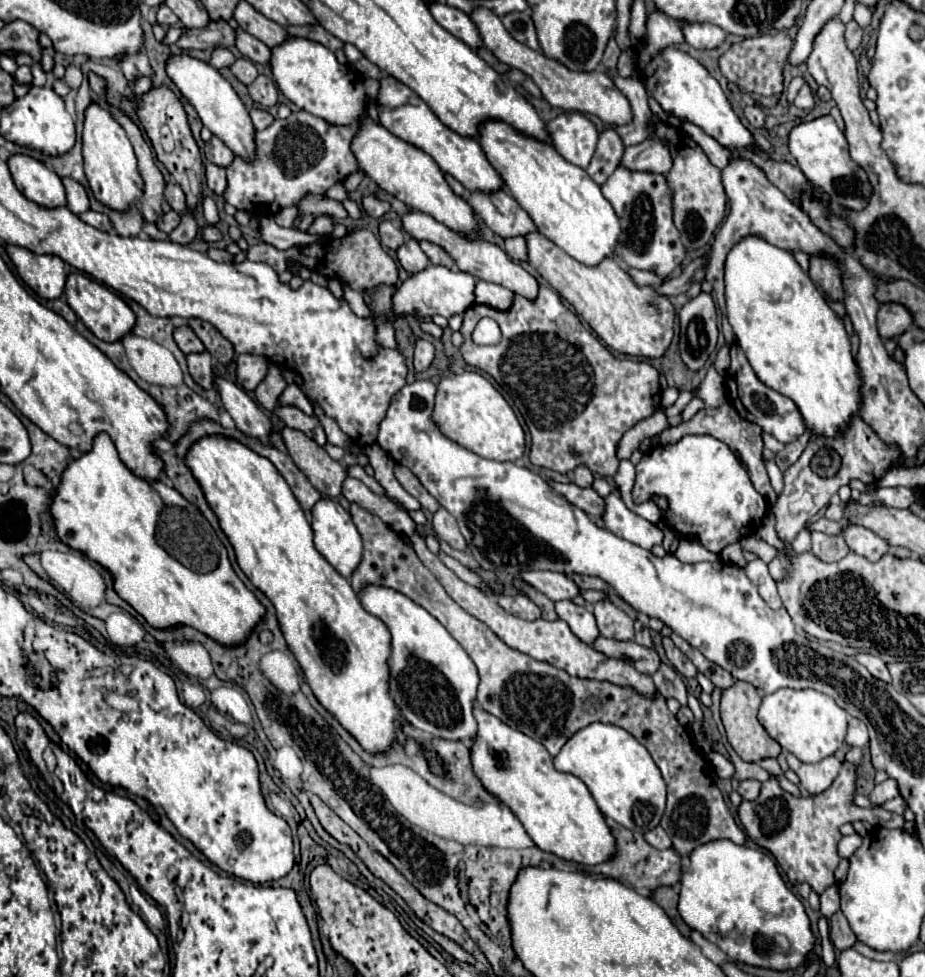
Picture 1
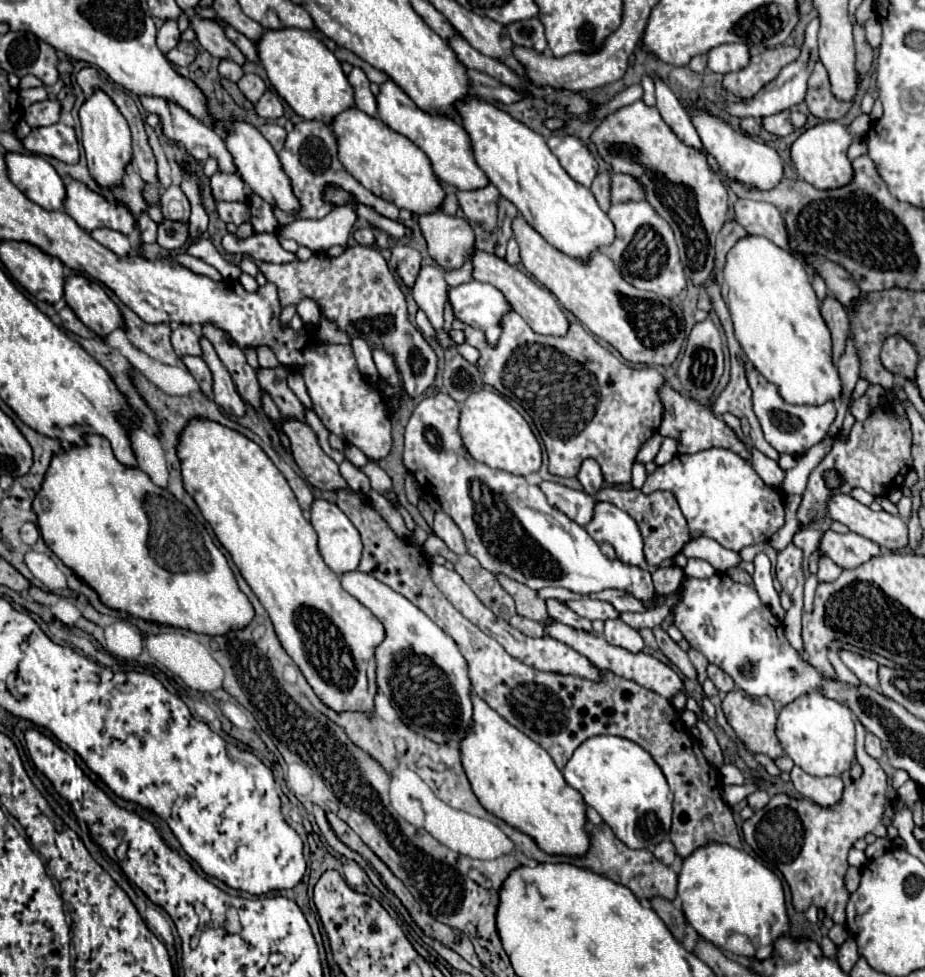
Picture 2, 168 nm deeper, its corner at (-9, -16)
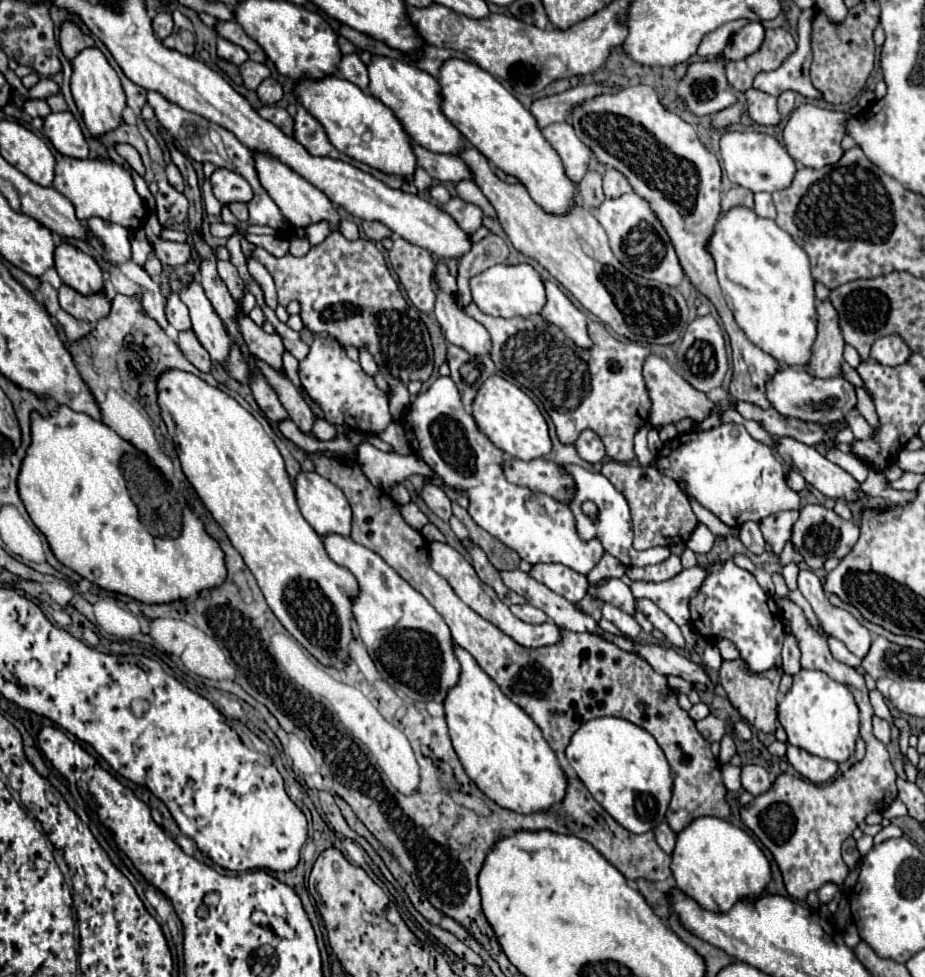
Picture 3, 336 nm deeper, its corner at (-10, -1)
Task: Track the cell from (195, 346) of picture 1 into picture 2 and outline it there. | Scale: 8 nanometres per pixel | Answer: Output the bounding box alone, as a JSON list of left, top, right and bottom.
[171,326,203,356]

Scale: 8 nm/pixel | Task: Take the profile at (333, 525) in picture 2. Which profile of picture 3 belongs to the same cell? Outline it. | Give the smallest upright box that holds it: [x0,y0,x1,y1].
[294,471,352,537]

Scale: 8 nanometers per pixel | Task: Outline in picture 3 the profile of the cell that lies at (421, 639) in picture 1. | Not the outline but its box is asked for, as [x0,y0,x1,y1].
[322,533,460,703]

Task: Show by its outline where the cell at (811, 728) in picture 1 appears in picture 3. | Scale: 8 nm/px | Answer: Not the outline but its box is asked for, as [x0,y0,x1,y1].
[778,669,860,763]

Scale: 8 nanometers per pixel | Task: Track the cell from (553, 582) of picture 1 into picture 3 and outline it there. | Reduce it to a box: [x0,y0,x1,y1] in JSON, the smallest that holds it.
[588,579,636,615]

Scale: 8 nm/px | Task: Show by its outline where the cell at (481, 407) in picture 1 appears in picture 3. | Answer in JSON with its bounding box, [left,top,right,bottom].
[472,375,552,461]

